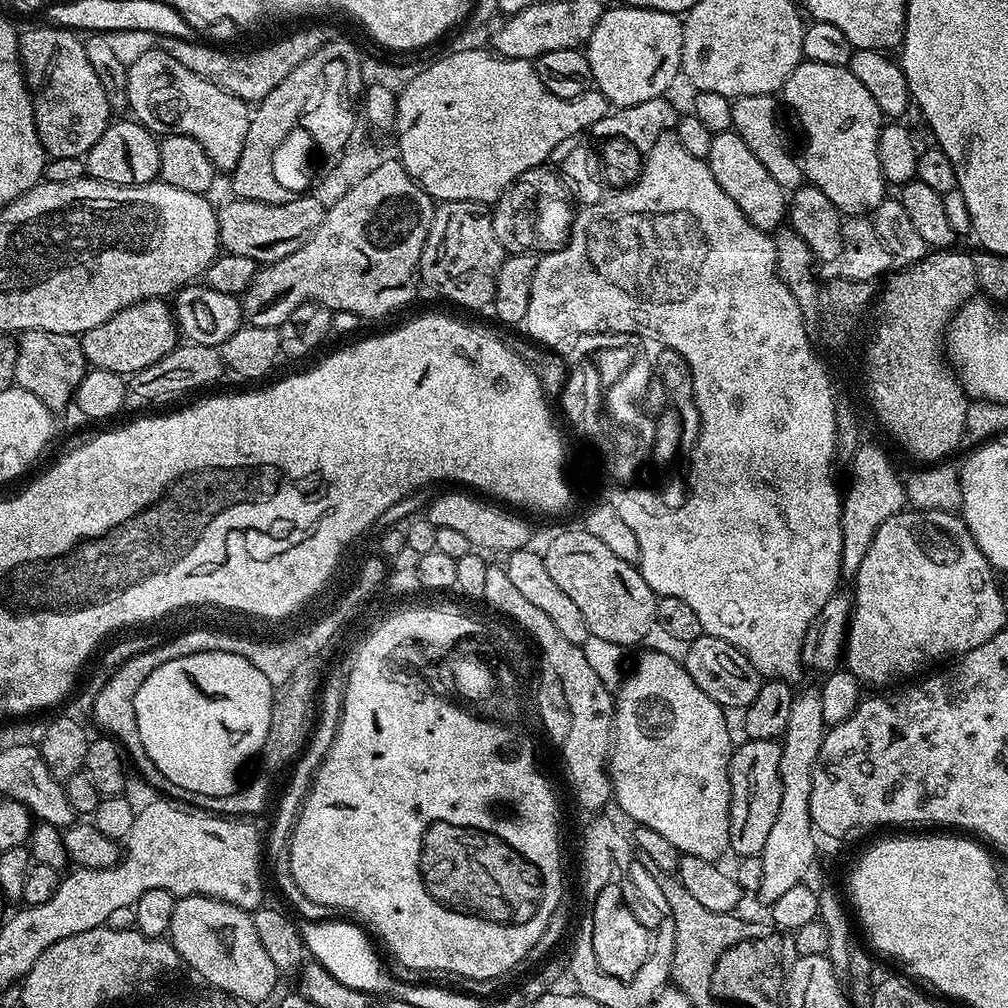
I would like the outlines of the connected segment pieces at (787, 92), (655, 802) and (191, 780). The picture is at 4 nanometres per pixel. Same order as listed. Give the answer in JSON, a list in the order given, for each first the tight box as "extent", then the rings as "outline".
[{"extent":[782,60,886,217],"outline":[[[804,60],[786,78],[782,89],[782,100],[796,111],[804,136],[812,143],[812,156],[803,157],[804,179],[814,185],[845,217],[868,216],[886,199],[886,181],[882,166],[878,166],[878,138],[882,127],[882,114],[878,102],[870,95],[870,90],[854,78],[847,66],[826,66],[826,62]]]},{"extent":[608,652,734,861],"outline":[[[644,652],[636,660],[636,669],[621,679],[620,687],[614,696],[614,719],[612,722],[612,739],[608,753],[608,774],[612,777],[612,794],[614,804],[617,804],[630,819],[633,825],[650,830],[658,830],[662,838],[667,838],[671,844],[685,856],[697,856],[703,860],[719,861],[723,852],[729,851],[730,842],[730,802],[732,801],[732,783],[728,777],[728,761],[732,759],[734,743],[728,733],[728,720],[725,709],[721,708],[706,690],[698,690],[694,678],[679,659],[667,656],[664,652]]]},{"extent":[133,651,273,796],"outline":[[[219,651],[174,658],[146,678],[133,700],[142,746],[150,762],[154,762],[156,769],[166,774],[174,786],[207,796],[234,794],[238,790],[240,767],[263,749],[268,737],[273,695],[272,681],[238,654]]]}]

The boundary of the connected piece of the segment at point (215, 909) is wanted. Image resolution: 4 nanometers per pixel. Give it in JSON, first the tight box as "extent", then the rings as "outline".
{"extent":[167,896,278,1005],"outline":[[[209,896],[179,897],[174,906],[174,914],[170,918],[167,935],[172,945],[175,946],[181,961],[185,965],[189,964],[206,983],[212,984],[208,986],[225,996],[231,996],[232,999],[239,1000],[245,1005],[256,1004],[259,1000],[266,999],[276,988],[278,973],[274,962],[270,962],[270,954],[266,954],[258,938],[258,930],[254,930],[251,915],[238,906],[215,900]]]}

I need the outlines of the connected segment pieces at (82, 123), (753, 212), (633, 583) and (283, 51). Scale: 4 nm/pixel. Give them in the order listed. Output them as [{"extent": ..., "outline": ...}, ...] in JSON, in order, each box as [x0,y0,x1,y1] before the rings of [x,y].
[{"extent":[18,27,114,158],"outline":[[[41,27],[28,28],[18,36],[20,67],[32,98],[38,138],[51,158],[83,158],[90,146],[102,138],[114,112],[98,74],[94,74],[94,66],[90,66],[90,58],[86,58],[84,40],[67,28]]]},{"extent":[707,130,789,234],"outline":[[[729,130],[715,133],[710,142],[707,161],[718,186],[722,186],[722,190],[726,190],[730,198],[734,198],[734,206],[738,206],[738,210],[742,210],[742,214],[746,214],[746,218],[750,218],[750,222],[758,226],[758,230],[772,234],[785,223],[789,197],[784,188],[778,186],[774,178],[770,178],[766,166],[762,166],[762,162],[754,158],[750,146],[746,146],[746,142],[742,142],[736,132]]]},{"extent":[542,527,658,646],"outline":[[[579,527],[576,528],[570,529],[569,532],[558,533],[549,542],[548,549],[543,549],[542,555],[550,578],[554,578],[554,583],[574,601],[578,610],[582,610],[590,636],[606,638],[606,642],[614,642],[621,646],[629,646],[628,644],[636,644],[639,640],[646,639],[648,631],[653,631],[656,623],[658,599],[656,592],[646,582],[646,578],[642,578],[636,564],[622,562],[622,558],[616,557],[603,542],[598,542],[598,538],[593,538],[589,532]]]},{"extent":[159,32,322,102],"outline":[[[296,32],[285,40],[276,40],[265,48],[256,48],[253,52],[227,52],[224,48],[211,48],[208,44],[198,44],[180,37],[165,36],[159,41],[159,51],[170,54],[190,74],[214,82],[222,90],[234,94],[245,102],[262,101],[299,63],[319,50],[322,37],[316,32]]]}]

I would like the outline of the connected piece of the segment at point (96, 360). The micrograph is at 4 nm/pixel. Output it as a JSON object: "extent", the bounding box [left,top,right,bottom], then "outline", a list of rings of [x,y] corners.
{"extent":[79,299,177,378],"outline":[[[167,299],[143,300],[118,310],[118,314],[102,322],[102,326],[94,326],[94,330],[83,333],[79,341],[84,359],[92,368],[110,370],[128,378],[138,370],[146,370],[146,366],[154,366],[158,358],[170,354],[177,347],[176,317]]]}

